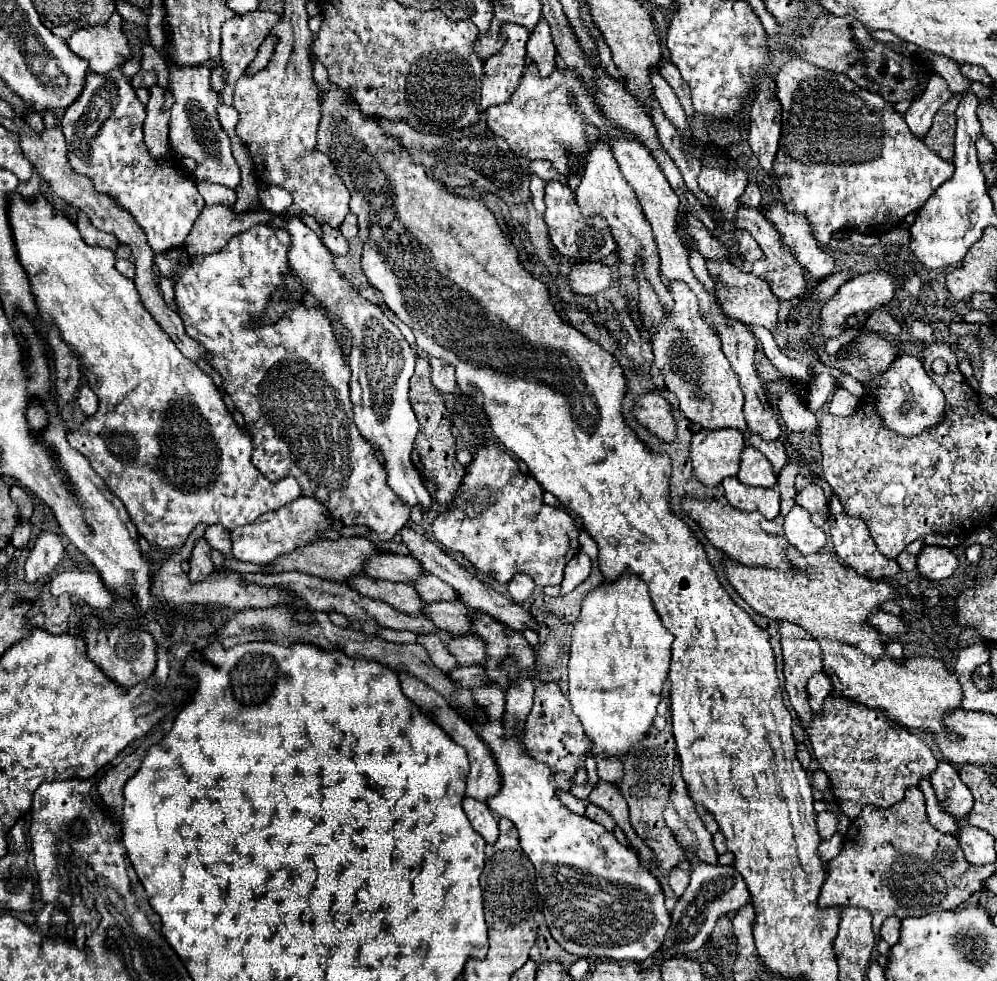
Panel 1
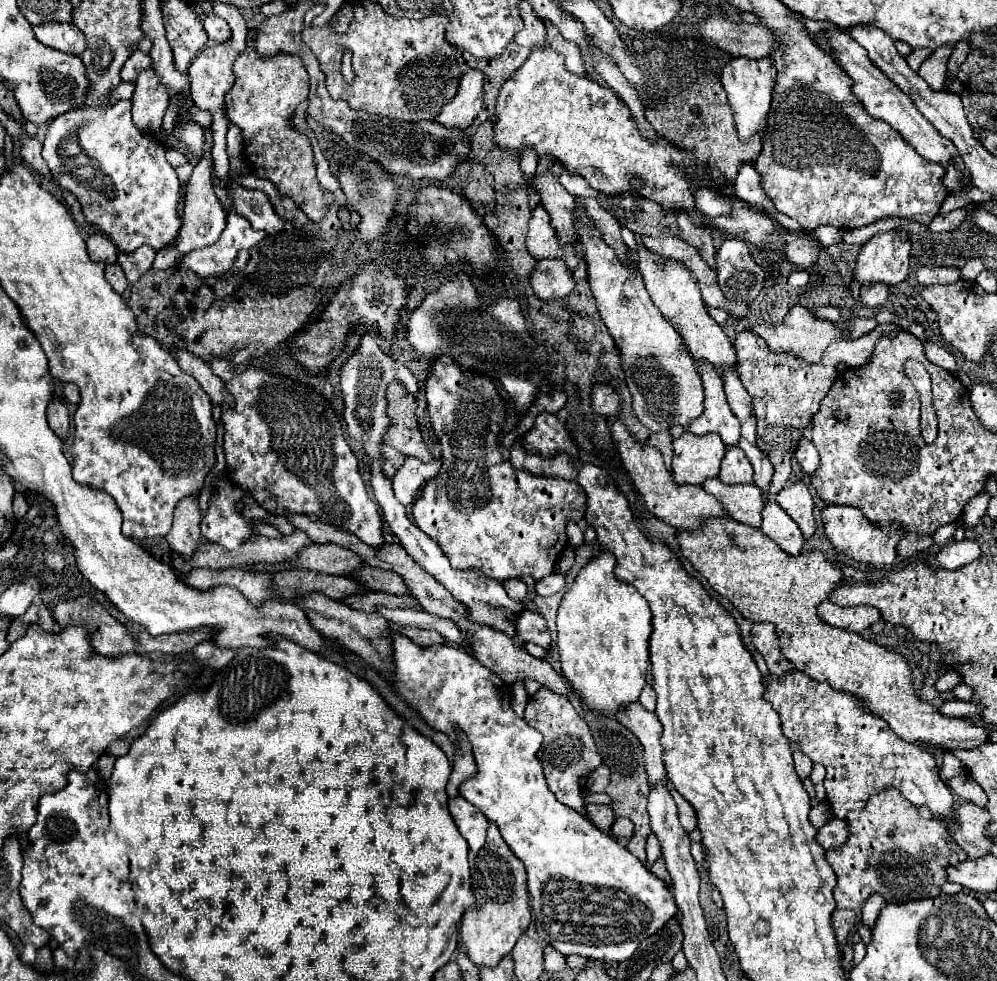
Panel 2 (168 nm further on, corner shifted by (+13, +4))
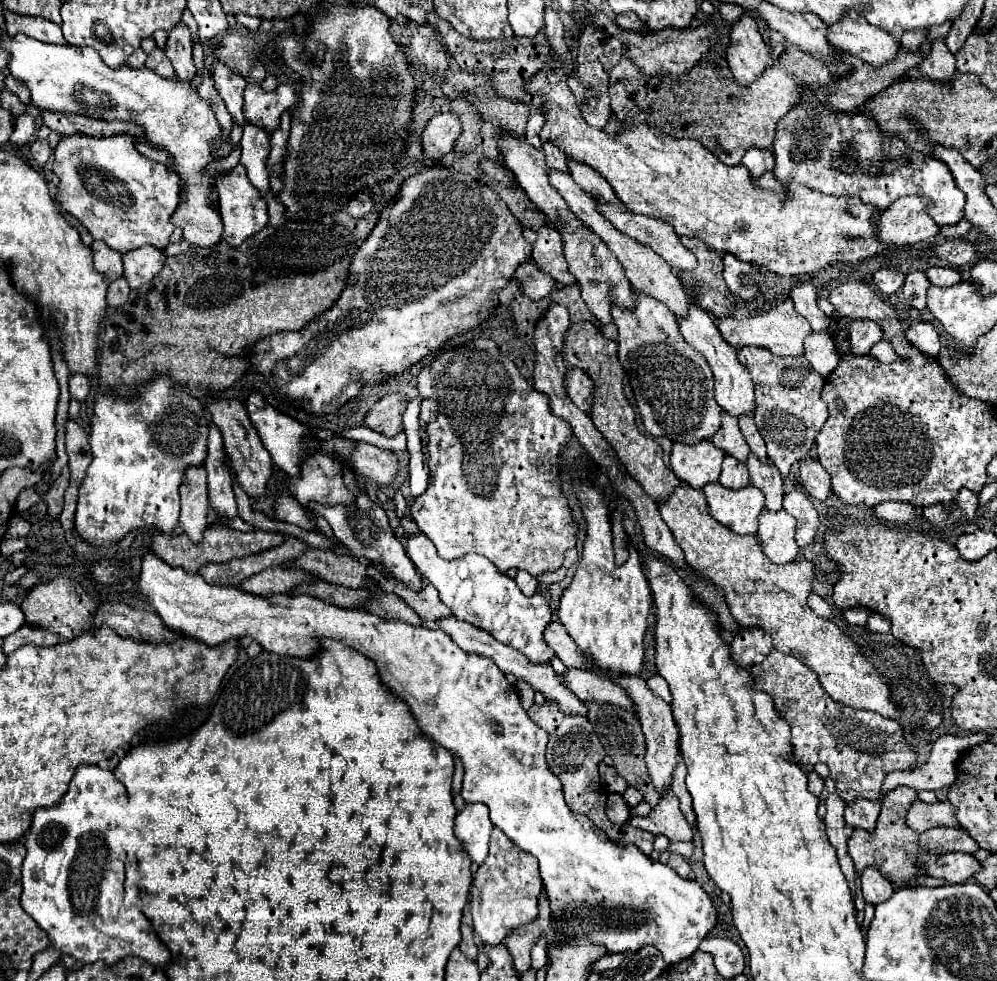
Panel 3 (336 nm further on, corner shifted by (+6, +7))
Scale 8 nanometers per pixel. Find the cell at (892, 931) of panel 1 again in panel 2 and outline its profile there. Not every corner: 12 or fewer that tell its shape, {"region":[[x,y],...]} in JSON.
{"region":[[872,894],[862,904],[862,920],[872,928],[884,898]]}

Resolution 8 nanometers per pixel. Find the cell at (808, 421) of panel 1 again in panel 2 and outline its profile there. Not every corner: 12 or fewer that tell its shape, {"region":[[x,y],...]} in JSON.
{"region":[[800,440],[796,460],[812,476],[820,466],[818,450]]}

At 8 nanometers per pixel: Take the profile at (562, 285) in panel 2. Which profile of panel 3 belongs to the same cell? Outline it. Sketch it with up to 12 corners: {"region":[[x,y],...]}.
{"region":[[529,261],[515,271],[521,289],[533,301],[545,299],[555,287],[537,263]]}

